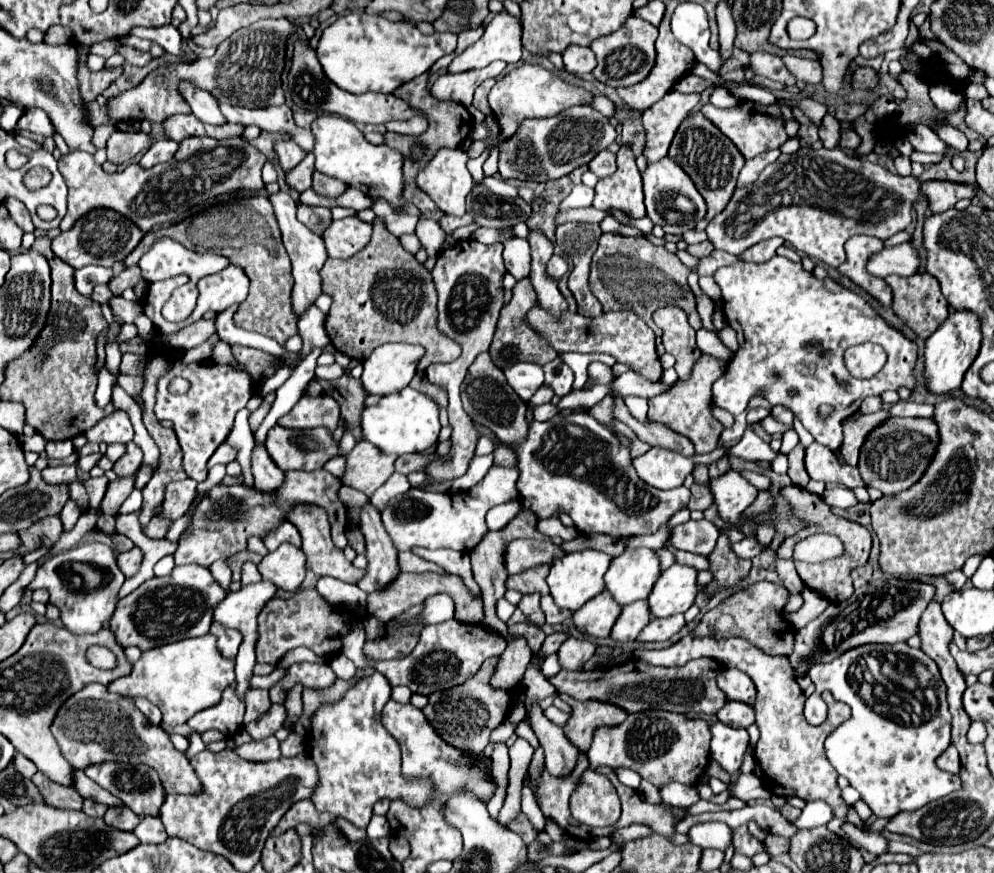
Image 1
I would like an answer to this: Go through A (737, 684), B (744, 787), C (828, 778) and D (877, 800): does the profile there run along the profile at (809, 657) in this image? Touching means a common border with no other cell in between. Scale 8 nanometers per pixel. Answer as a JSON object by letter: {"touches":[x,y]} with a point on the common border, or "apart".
{"A":"apart","B":"apart","C":{"touches":[791,666]},"D":{"touches":[842,653]}}

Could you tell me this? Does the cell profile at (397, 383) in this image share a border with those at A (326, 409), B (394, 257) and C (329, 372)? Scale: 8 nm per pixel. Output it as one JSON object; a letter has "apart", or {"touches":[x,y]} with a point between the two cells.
{"A":"apart","B":{"touches":[399,342]},"C":"apart"}

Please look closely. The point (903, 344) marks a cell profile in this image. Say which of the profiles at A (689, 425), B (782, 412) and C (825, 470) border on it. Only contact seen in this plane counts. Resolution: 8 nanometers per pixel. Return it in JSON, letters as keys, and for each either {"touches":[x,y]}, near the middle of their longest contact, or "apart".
{"A":{"touches":[715,381]},"B":{"touches":[786,406]},"C":{"touches":[824,445]}}

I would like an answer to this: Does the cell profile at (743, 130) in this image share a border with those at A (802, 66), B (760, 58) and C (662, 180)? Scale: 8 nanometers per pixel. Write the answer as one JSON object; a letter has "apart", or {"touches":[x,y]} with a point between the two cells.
{"A":"apart","B":"apart","C":"apart"}

